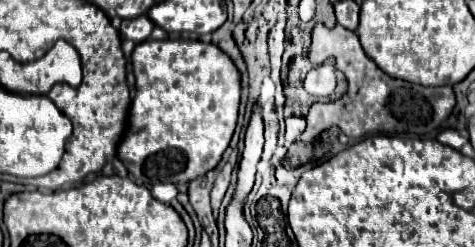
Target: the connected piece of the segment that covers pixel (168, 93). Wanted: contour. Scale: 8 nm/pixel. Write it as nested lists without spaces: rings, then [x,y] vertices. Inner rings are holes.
[[[165,38],[165,40],[145,40],[135,46],[133,50],[133,74],[137,78],[137,94],[131,102],[131,132],[127,132],[127,140],[123,140],[123,148],[119,148],[119,158],[125,164],[125,168],[135,176],[137,184],[143,184],[147,188],[153,188],[155,182],[171,182],[171,184],[185,184],[195,180],[197,176],[207,174],[213,170],[223,152],[227,150],[231,136],[235,132],[237,116],[239,116],[239,100],[241,100],[241,72],[233,64],[233,60],[215,44],[201,42],[201,40],[185,40],[185,38]]]

